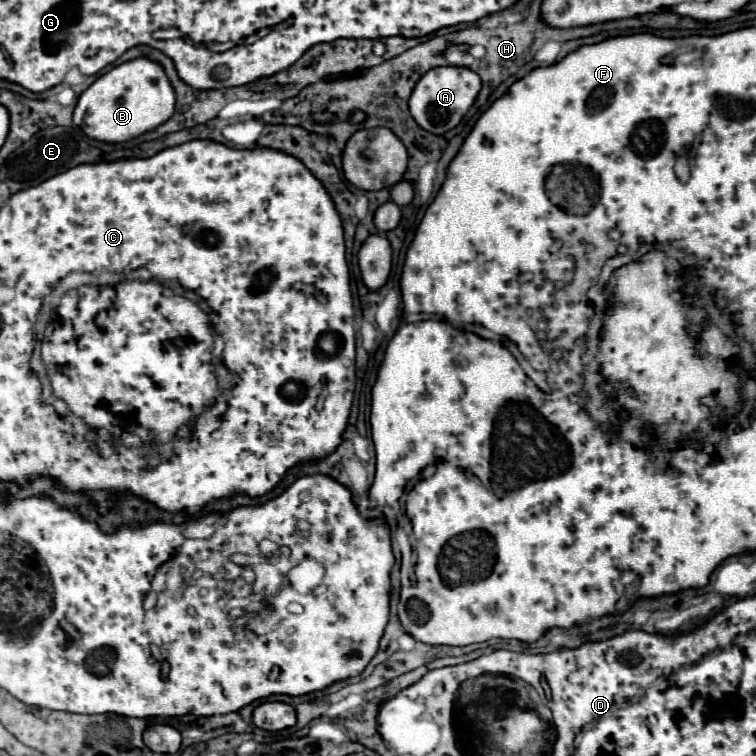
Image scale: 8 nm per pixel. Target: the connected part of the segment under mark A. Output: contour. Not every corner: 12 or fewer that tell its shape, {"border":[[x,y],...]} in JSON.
{"border":[[428,70],[408,100],[424,130],[444,134],[464,118],[480,76]]}

